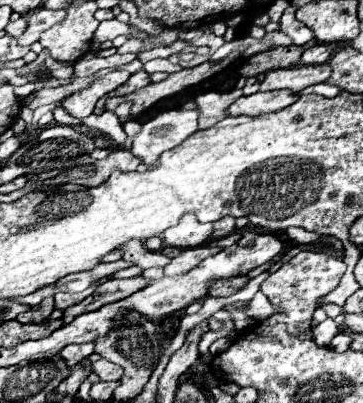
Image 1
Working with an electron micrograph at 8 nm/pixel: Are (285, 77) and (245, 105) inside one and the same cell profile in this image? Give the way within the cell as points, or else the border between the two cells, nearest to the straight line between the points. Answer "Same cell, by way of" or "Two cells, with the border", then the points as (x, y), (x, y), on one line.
Two cells, with the border (260, 91), (271, 92), (274, 90), (278, 91), (288, 89), (291, 90), (293, 93), (300, 93)

